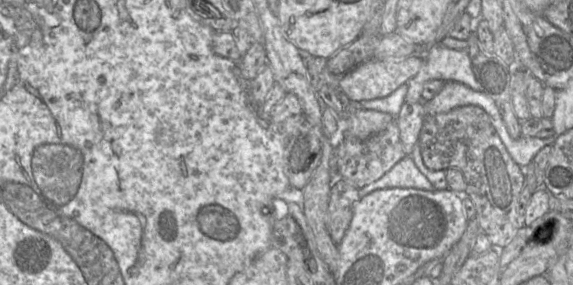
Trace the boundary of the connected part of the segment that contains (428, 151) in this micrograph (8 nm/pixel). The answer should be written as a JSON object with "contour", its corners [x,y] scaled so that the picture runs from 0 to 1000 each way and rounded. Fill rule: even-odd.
{"contour":[[[810,372],[791,382],[784,393],[759,400],[754,407],[743,407],[740,421],[740,435],[736,442],[733,477],[731,477],[731,512],[735,526],[735,544],[740,575],[750,596],[780,596],[780,593],[798,593],[806,604],[812,639],[813,639],[813,667],[810,674],[810,688],[820,695],[825,709],[831,733],[831,772],[834,775],[834,789],[838,796],[838,814],[843,814],[852,832],[853,846],[860,860],[860,867],[881,867],[890,846],[895,839],[899,821],[904,814],[908,800],[914,789],[916,765],[916,733],[909,733],[909,712],[906,719],[906,688],[913,663],[916,614],[911,604],[909,586],[892,554],[883,516],[876,502],[873,481],[869,477],[855,407],[838,375],[834,372]]]}

